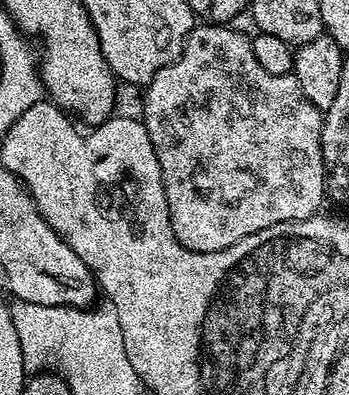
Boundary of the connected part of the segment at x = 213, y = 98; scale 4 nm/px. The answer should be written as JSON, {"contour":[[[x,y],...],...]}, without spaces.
{"contour":[[[196,24],[184,41],[184,51],[166,68],[162,68],[150,80],[144,94],[144,114],[142,121],[146,132],[150,132],[150,144],[154,144],[154,156],[158,156],[158,168],[162,172],[166,204],[172,221],[172,231],[184,247],[194,252],[218,252],[238,244],[238,240],[246,240],[246,236],[254,236],[254,232],[262,232],[262,228],[270,228],[279,222],[297,222],[303,218],[311,218],[323,202],[326,202],[326,171],[322,156],[322,128],[324,114],[302,93],[302,84],[293,74],[274,76],[274,72],[266,72],[262,64],[254,57],[252,38],[240,30],[231,30],[228,24]]]}

